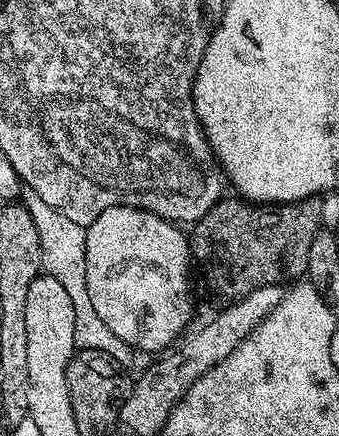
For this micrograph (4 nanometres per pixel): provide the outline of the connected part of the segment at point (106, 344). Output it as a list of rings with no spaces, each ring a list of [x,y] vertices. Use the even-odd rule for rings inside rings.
[[[27,193],[24,205],[30,211],[32,220],[36,224],[36,232],[40,236],[40,252],[42,253],[42,268],[45,273],[58,278],[60,284],[68,291],[68,296],[76,308],[76,332],[74,333],[74,345],[80,350],[95,350],[104,352],[114,365],[119,368],[130,368],[136,358],[136,352],[116,332],[111,332],[108,324],[96,316],[96,308],[92,308],[92,300],[88,297],[88,280],[86,279],[86,227],[68,220],[64,212],[56,212],[40,196]]]

